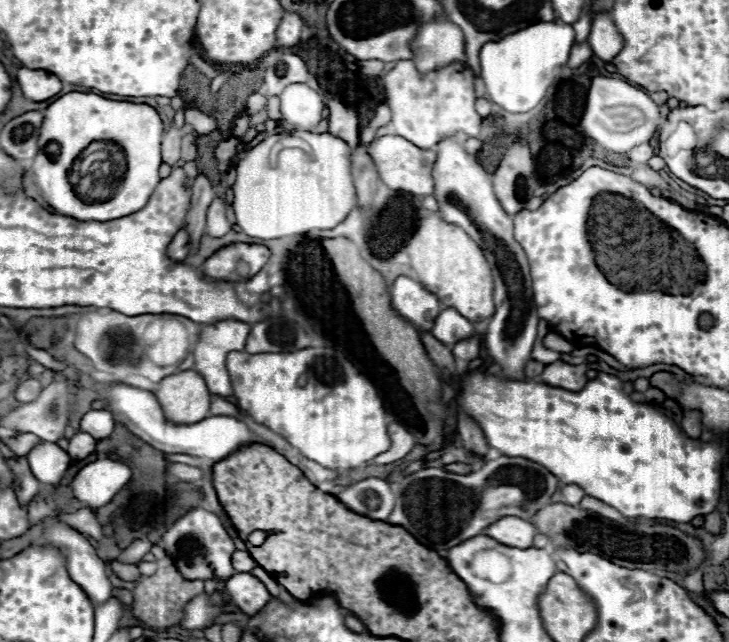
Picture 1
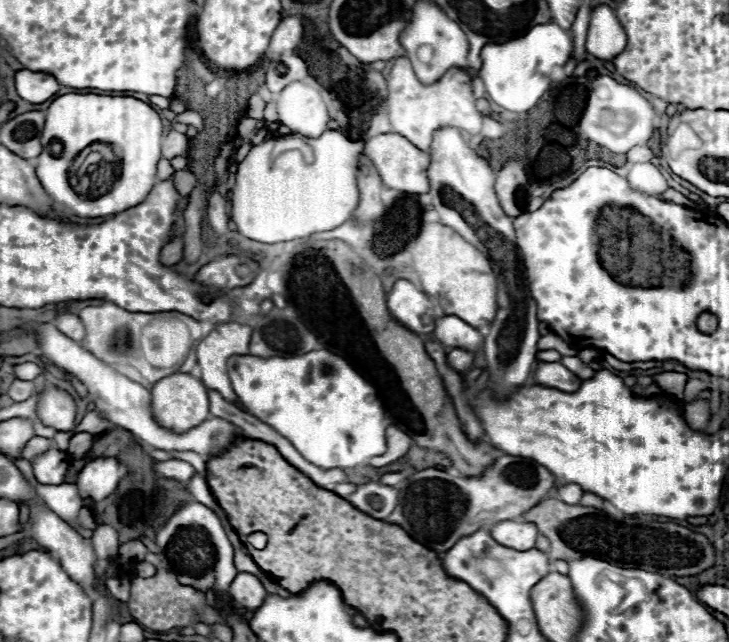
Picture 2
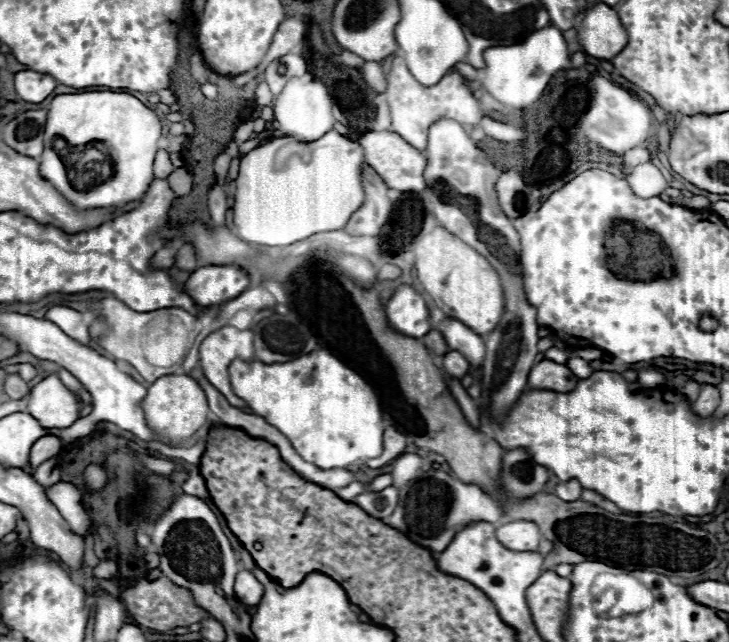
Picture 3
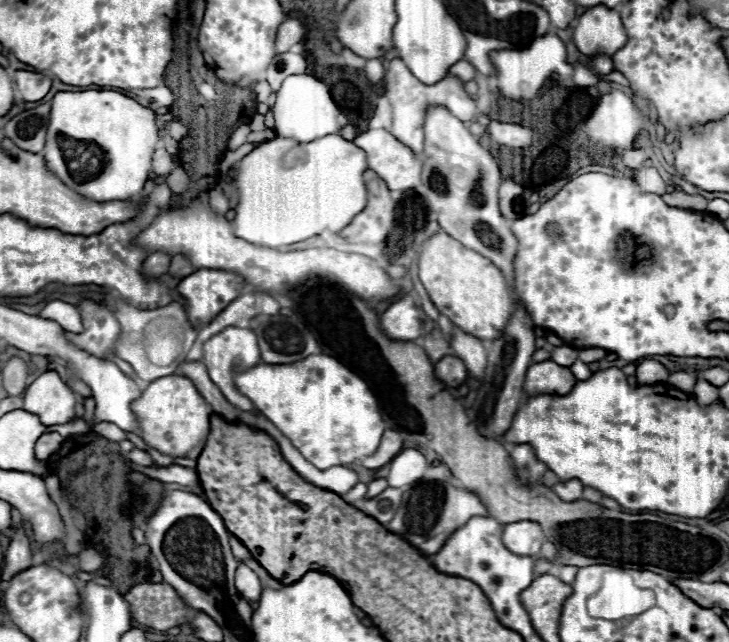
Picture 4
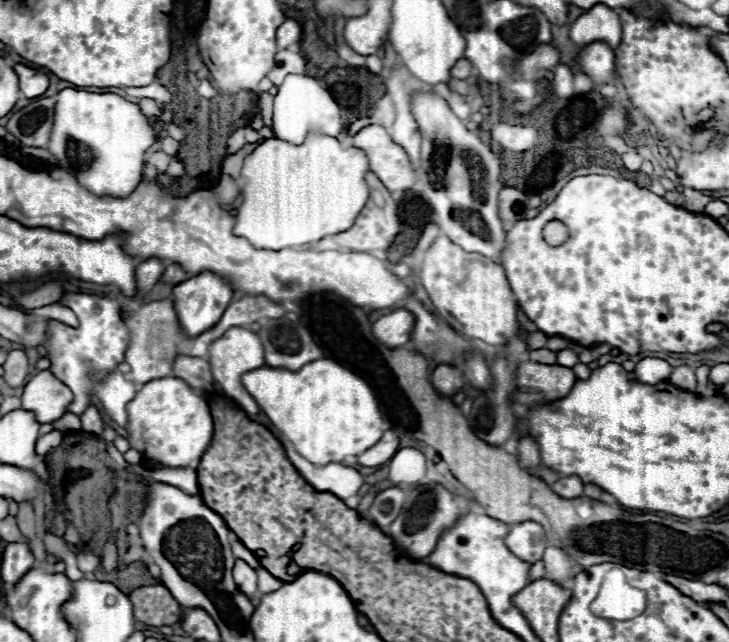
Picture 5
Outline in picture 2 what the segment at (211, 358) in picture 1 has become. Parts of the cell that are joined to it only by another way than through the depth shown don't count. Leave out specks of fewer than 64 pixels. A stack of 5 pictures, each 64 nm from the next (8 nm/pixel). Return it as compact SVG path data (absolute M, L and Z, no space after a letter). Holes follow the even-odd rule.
M236 322L218 324L198 346L198 366L202 382L208 390L220 392L226 400L236 400L234 390L230 386L226 362L232 354L248 354L246 348L250 344L250 326L242 326Z

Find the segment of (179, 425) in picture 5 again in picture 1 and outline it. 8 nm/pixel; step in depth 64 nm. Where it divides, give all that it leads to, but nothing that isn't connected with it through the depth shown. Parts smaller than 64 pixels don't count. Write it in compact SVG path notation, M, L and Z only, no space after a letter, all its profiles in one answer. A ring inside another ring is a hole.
M186 370L174 376L166 376L158 384L156 398L168 420L176 424L194 424L208 416L210 392L202 376L194 370Z

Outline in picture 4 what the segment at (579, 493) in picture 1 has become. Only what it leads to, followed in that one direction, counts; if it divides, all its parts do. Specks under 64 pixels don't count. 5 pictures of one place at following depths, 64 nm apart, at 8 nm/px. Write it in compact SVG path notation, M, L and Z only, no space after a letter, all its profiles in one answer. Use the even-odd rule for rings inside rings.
M572 478L572 480L566 480L566 482L558 482L552 490L554 490L562 500L572 502L572 500L580 500L580 498L582 498L584 486L580 484L580 480Z

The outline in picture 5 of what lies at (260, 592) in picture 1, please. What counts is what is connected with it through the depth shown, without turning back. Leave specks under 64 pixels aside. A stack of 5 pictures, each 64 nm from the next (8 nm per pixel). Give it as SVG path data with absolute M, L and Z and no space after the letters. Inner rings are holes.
M236 560L234 580L236 580L236 584L238 584L238 588L240 588L242 594L246 594L246 596L256 594L256 590L258 590L256 572L254 572L254 568L250 568L244 560Z

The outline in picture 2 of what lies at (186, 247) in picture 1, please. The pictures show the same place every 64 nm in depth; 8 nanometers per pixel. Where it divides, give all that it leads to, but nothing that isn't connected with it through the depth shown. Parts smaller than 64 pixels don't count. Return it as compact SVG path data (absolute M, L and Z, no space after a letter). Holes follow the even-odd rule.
M176 236L172 242L168 242L168 244L162 248L160 260L162 260L166 266L172 266L172 264L180 262L180 260L182 260L182 248L184 248L184 240L182 240L182 236Z

